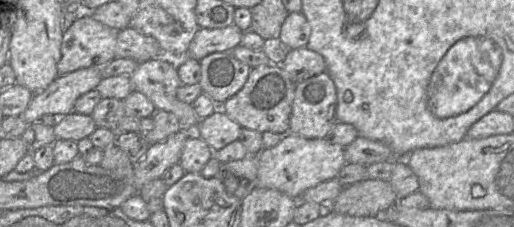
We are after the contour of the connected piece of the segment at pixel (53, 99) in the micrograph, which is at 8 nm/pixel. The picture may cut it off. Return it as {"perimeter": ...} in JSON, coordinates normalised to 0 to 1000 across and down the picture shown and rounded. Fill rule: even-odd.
{"perimeter":[[[191,291],[117,330],[84,401],[66,410],[53,480],[39,511],[54,546],[89,502],[123,515],[144,489],[148,441],[187,392],[198,348]]]}

